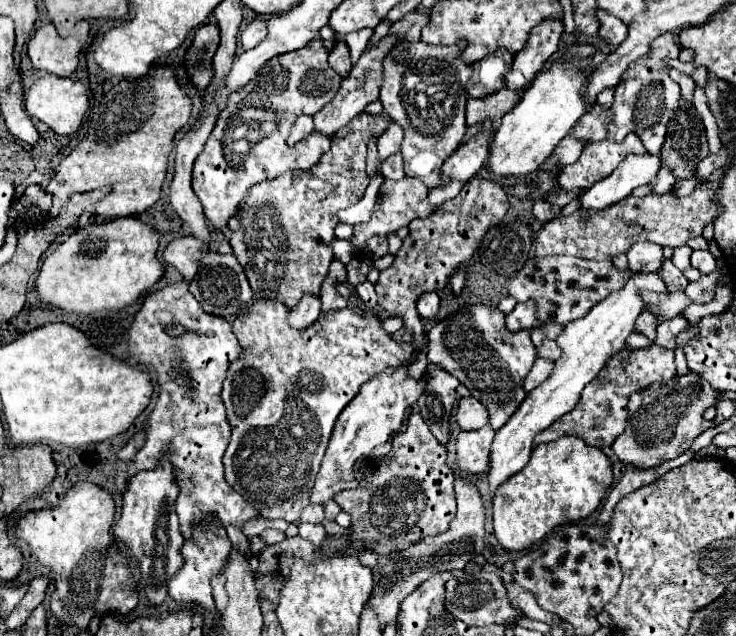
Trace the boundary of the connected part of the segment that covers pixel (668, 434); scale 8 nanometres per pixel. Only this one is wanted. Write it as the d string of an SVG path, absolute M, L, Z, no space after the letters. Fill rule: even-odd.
M684 374L684 376L674 376L672 382L668 384L656 384L648 386L648 390L638 390L630 398L630 412L628 412L628 426L612 444L614 454L624 466L634 466L634 468L656 468L666 460L678 458L686 450L690 450L692 442L708 428L718 426L716 420L704 420L704 412L716 404L720 398L720 390L712 390L704 378L698 374ZM656 434L656 446L644 446L644 442Z

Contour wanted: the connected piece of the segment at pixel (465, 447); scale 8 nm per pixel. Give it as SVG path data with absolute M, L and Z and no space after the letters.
M492 426L462 432L456 438L456 468L466 474L488 472L488 456L494 434L496 430L492 430Z

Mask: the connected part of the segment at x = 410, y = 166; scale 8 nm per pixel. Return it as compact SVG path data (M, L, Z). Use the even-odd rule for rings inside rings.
M460 40L460 46L432 46L424 42L400 42L384 60L384 84L380 90L380 102L384 112L404 130L402 156L404 172L410 178L418 178L428 188L444 186L440 182L440 170L444 160L460 146L466 134L466 84L472 76L472 66L460 60L460 50L468 46Z

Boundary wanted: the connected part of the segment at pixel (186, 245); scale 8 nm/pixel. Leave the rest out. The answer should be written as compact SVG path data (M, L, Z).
M184 236L184 238L172 240L166 246L162 256L164 256L164 260L168 264L172 264L176 270L180 270L184 280L192 280L196 276L196 272L198 272L200 258L202 258L202 254L206 250L208 250L208 244L200 242L198 238Z

